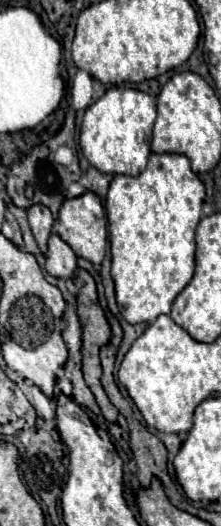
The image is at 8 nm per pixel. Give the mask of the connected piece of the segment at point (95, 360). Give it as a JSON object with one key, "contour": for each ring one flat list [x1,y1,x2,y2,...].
{"contour":[[78,269,76,273,76,279,74,279,76,287,80,287,80,295,78,295,78,315,82,319,82,325,84,325,84,335,82,335,82,371,84,371,84,379,86,379,86,385,90,387,90,391,94,393,96,397,96,403,100,405,102,409,102,415,106,417,106,421,110,423,118,423,118,409,110,403,104,387,102,387,102,365,100,365,100,349,104,345,108,345,108,341,112,339,112,331,110,331,110,325,106,321,106,315,98,303,98,291,96,291,96,283,92,279,92,275,84,269]]}

